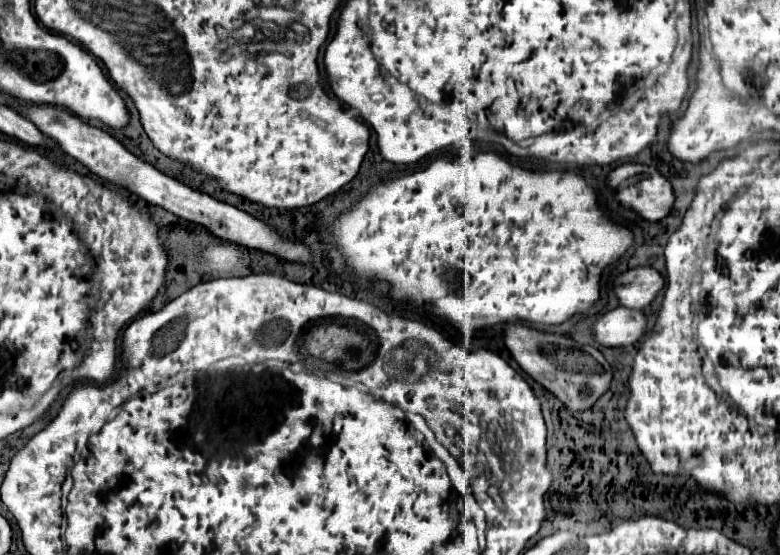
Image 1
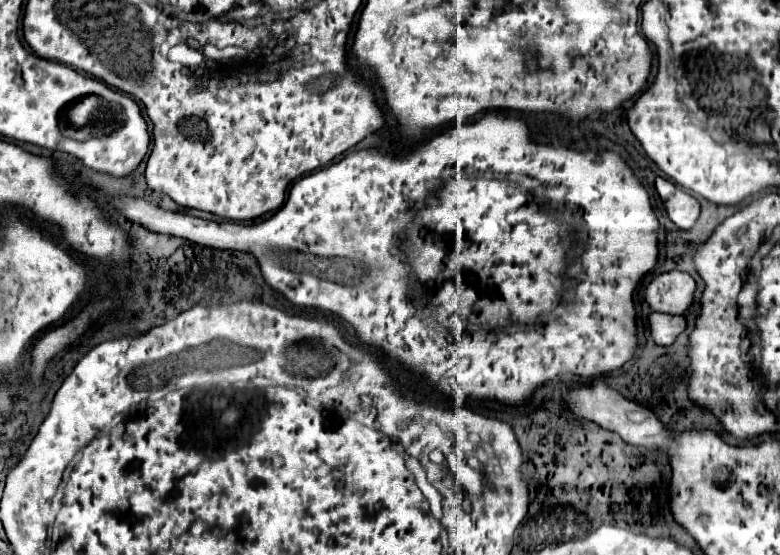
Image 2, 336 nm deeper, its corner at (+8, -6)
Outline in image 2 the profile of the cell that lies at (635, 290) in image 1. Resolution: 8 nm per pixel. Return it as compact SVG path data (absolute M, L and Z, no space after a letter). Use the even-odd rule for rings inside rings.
M672 270L654 276L646 290L646 302L656 312L684 314L694 300L696 280L688 272Z

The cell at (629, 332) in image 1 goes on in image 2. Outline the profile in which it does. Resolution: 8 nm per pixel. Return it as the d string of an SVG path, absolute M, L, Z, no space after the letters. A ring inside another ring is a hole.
M652 312L650 314L650 328L652 328L652 336L654 336L656 344L670 346L678 338L678 334L686 330L686 318L662 314L662 312Z

